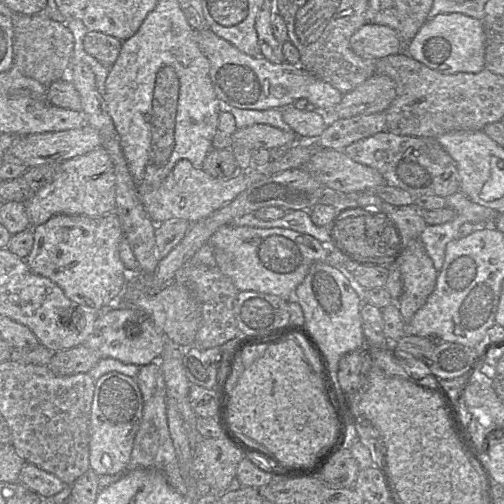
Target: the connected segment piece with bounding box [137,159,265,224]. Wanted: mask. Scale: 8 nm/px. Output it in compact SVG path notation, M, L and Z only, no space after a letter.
M181 159L176 162L171 172L157 188L139 185L137 191L145 211L156 224L169 219L184 219L190 223L195 223L209 216L233 200L251 184L264 177L262 170L253 165L248 169L239 169L230 178L215 178L207 174L202 168L193 167L189 160Z

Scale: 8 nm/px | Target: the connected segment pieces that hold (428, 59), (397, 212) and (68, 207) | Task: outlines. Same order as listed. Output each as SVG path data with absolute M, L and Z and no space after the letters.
M439 14L428 19L405 47L414 60L442 74L479 73L485 69L483 22L461 14Z
M383 202L381 208L388 218L395 224L398 236L401 239L401 247L406 247L409 241L418 239L427 224L419 214L418 206L412 204L407 206L395 206Z
M99 146L92 151L62 161L57 166L55 178L25 202L31 227L45 223L59 214L102 216L115 211L116 177L108 151Z

